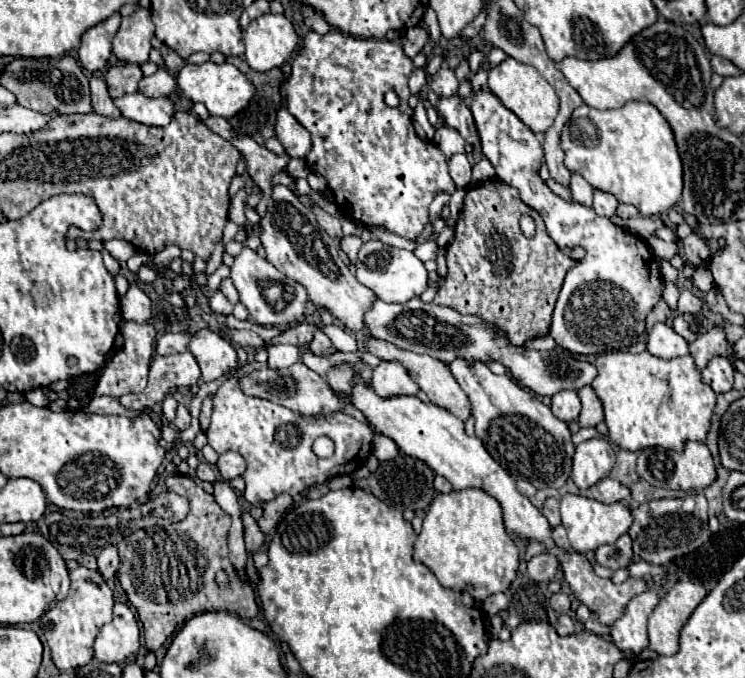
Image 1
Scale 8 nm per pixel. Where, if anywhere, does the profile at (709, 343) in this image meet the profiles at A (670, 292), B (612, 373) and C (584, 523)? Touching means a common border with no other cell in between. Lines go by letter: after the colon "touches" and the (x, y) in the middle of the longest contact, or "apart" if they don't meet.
A: apart
B: touches (694, 361)
C: apart

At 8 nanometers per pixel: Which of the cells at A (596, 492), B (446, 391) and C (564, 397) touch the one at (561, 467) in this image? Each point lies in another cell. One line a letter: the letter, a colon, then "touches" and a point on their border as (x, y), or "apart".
A: apart
B: touches (461, 388)
C: touches (556, 416)

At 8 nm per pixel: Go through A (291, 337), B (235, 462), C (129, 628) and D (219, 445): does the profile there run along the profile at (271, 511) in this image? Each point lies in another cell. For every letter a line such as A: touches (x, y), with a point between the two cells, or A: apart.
A: apart
B: apart
C: apart
D: touches (279, 494)

